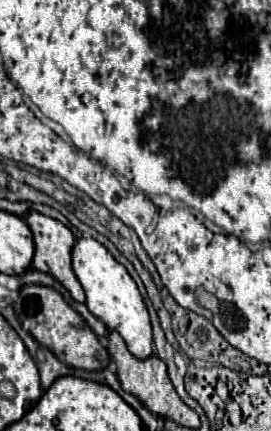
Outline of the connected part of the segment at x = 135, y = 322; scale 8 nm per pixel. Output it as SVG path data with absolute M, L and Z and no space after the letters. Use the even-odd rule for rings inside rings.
M84 236L76 240L72 248L72 268L76 278L80 280L84 292L86 292L86 306L88 310L100 318L110 330L118 330L124 338L128 350L136 358L148 358L152 356L152 326L150 316L144 306L144 300L140 296L140 290L128 270L114 260L114 256L92 236Z

